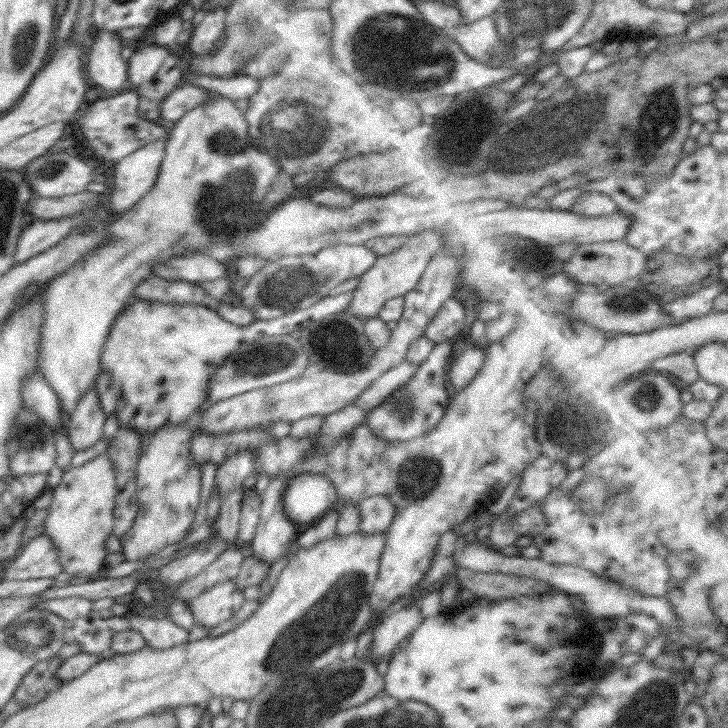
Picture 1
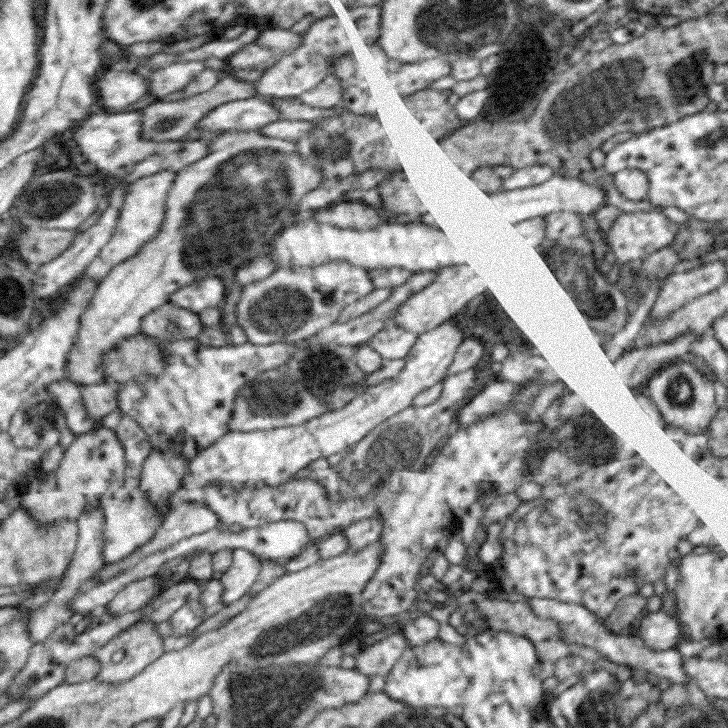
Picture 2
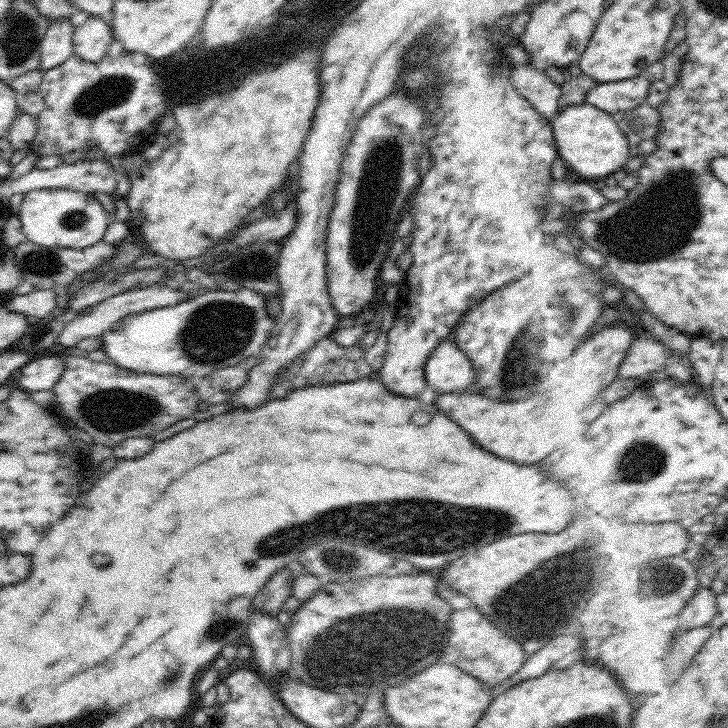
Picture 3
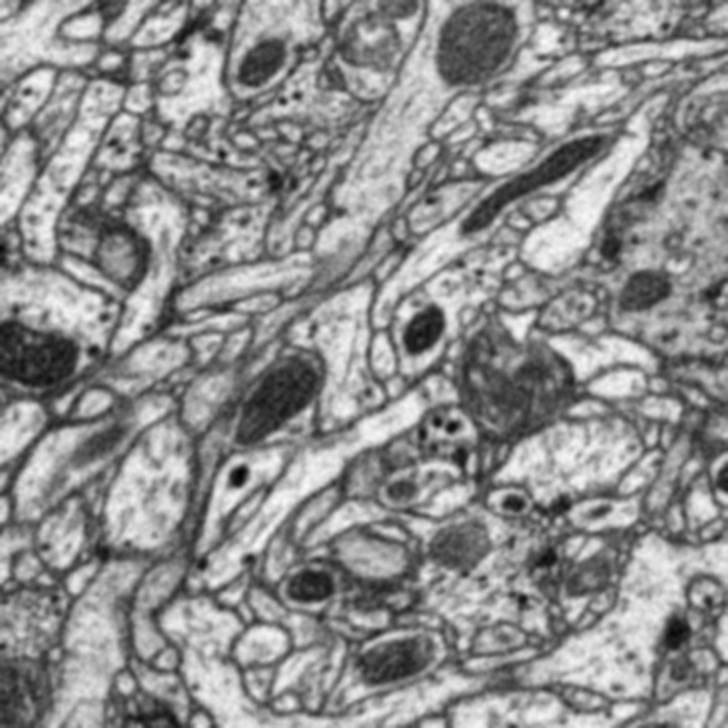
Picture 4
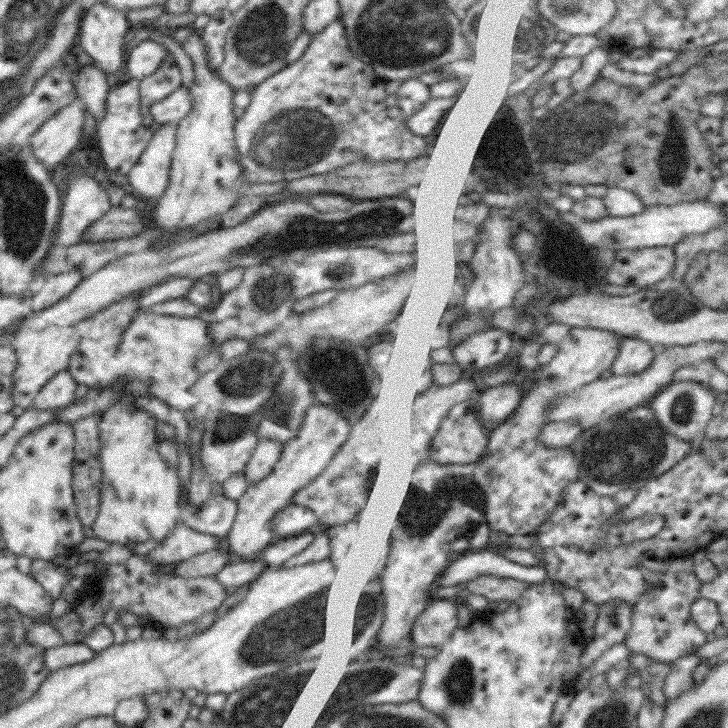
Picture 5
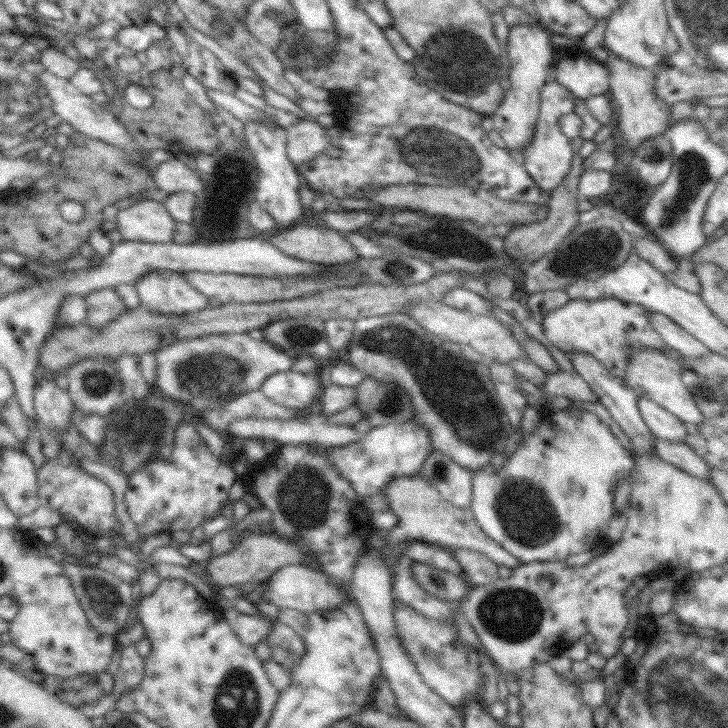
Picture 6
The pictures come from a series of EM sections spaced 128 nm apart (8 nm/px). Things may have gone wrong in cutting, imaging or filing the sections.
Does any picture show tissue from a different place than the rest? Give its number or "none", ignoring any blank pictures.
3

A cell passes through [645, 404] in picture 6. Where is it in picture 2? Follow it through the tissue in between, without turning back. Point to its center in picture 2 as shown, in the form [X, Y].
[98, 399]

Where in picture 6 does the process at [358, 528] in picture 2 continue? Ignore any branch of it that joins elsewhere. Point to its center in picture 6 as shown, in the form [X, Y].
[429, 711]

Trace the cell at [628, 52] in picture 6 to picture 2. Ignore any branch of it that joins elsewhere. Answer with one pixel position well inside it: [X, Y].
[121, 88]

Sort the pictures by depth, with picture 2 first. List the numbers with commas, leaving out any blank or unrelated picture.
2, 1, 5, 6, 4

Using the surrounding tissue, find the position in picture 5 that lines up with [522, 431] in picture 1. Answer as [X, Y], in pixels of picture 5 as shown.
[566, 458]

